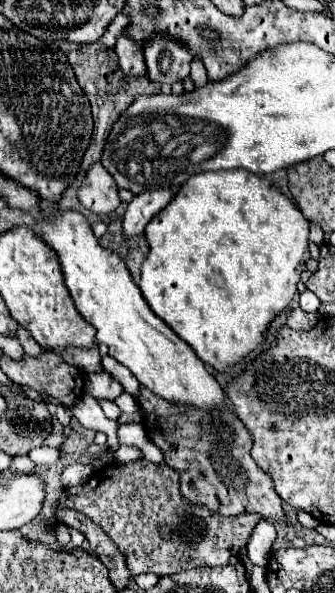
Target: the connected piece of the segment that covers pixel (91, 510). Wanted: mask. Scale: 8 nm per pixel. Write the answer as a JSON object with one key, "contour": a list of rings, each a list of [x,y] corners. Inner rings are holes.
{"contour":[[[132,461],[132,463],[118,463],[118,465],[106,465],[102,469],[96,469],[88,481],[76,487],[66,487],[62,491],[62,497],[58,499],[58,505],[62,509],[74,509],[86,517],[90,517],[96,525],[100,525],[112,541],[118,545],[118,549],[124,553],[128,561],[128,569],[132,575],[140,573],[156,573],[158,577],[180,573],[184,569],[204,567],[204,565],[226,565],[230,557],[238,555],[238,549],[244,547],[250,541],[250,535],[254,527],[262,521],[260,515],[248,513],[248,515],[236,515],[236,517],[222,517],[218,513],[206,511],[200,505],[192,505],[180,495],[180,477],[174,473],[172,467],[166,463],[154,465],[146,461]],[[158,527],[166,527],[174,531],[172,541],[164,541],[158,535]]]}

